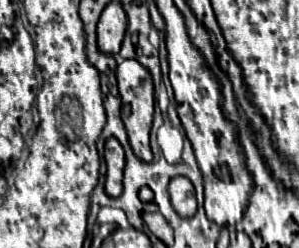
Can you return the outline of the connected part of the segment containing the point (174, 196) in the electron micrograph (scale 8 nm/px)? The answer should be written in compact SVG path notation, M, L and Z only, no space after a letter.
M177 176L169 182L169 196L175 212L183 218L189 218L197 212L197 200L195 200L195 190L189 178Z

